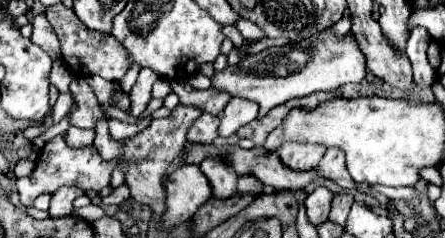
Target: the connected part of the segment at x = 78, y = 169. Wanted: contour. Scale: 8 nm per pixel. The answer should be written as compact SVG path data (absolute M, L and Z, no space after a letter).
M63 135L55 137L53 141L49 141L37 157L35 169L29 177L21 177L17 179L17 189L21 195L21 205L25 207L33 207L35 197L39 197L41 193L55 193L59 187L63 185L75 185L81 189L93 189L93 191L101 191L103 187L109 185L111 179L111 171L115 169L115 163L105 163L101 161L97 149L93 145L89 147L81 147L81 149L73 149L65 143Z

